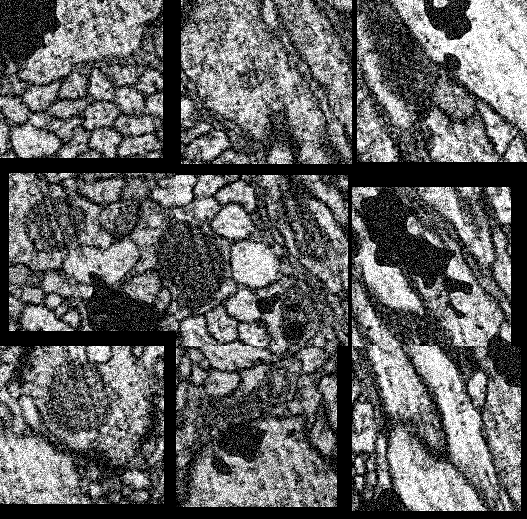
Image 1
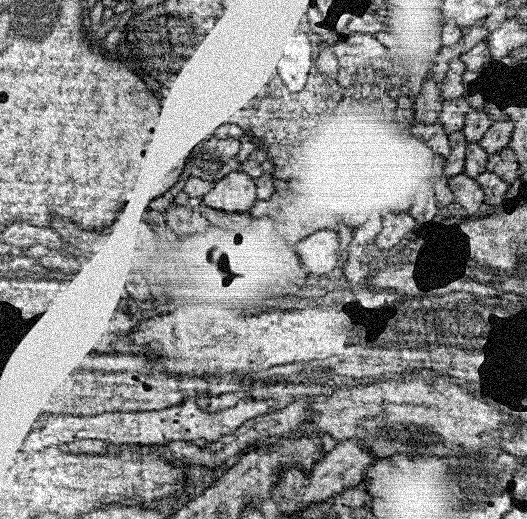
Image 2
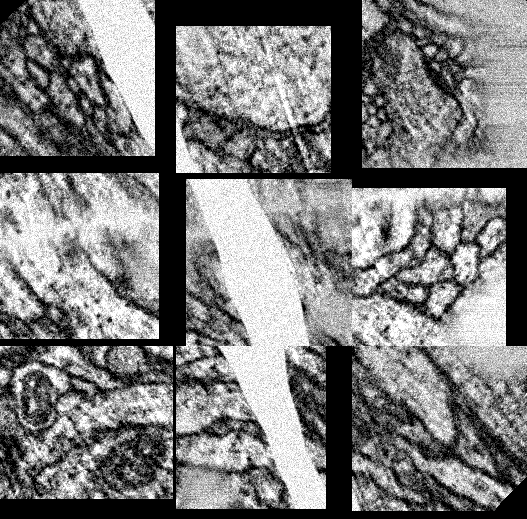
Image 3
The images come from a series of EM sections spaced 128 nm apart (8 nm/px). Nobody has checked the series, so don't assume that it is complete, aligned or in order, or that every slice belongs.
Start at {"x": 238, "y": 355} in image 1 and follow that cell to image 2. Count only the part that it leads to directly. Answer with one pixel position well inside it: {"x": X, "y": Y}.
{"x": 234, "y": 193}

